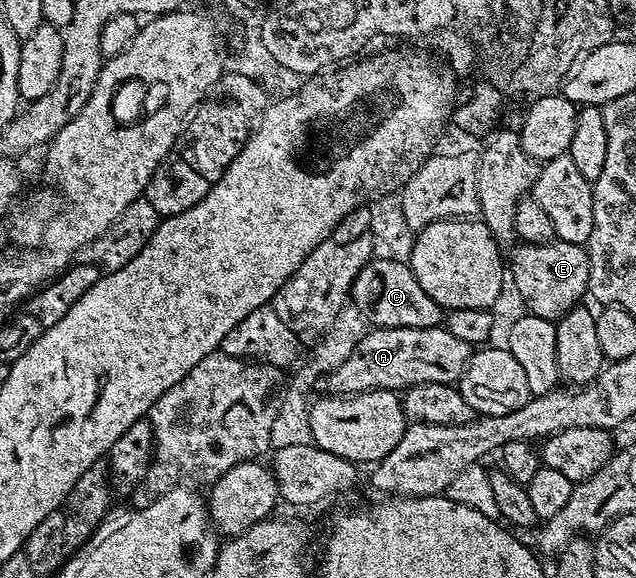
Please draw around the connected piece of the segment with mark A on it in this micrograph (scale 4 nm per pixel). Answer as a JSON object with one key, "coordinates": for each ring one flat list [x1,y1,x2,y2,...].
{"coordinates":[[444,326,436,328,379,328,370,327,360,342,351,350,351,358,337,367,336,372,328,373,328,391,333,394,354,392,380,392,382,390,408,390,418,384,456,385,473,357,474,349,467,342,455,338]]}

